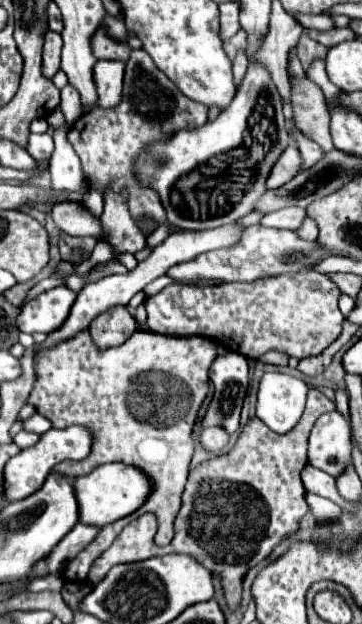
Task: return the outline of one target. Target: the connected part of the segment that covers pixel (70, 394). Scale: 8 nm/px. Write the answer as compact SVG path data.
M83 329L77 337L59 341L57 349L45 349L45 353L37 351L37 411L45 415L55 429L83 425L95 435L93 451L85 461L63 461L55 471L79 477L81 473L91 473L97 465L123 461L141 467L155 481L155 491L139 511L105 525L95 541L69 561L63 573L65 581L87 581L93 561L113 543L127 523L143 513L155 513L159 519L157 545L171 543L173 523L181 509L181 493L195 449L191 431L197 411L209 391L207 371L215 357L217 345L211 339L167 337L151 331L135 331L123 345L99 349L93 345L89 329Z

